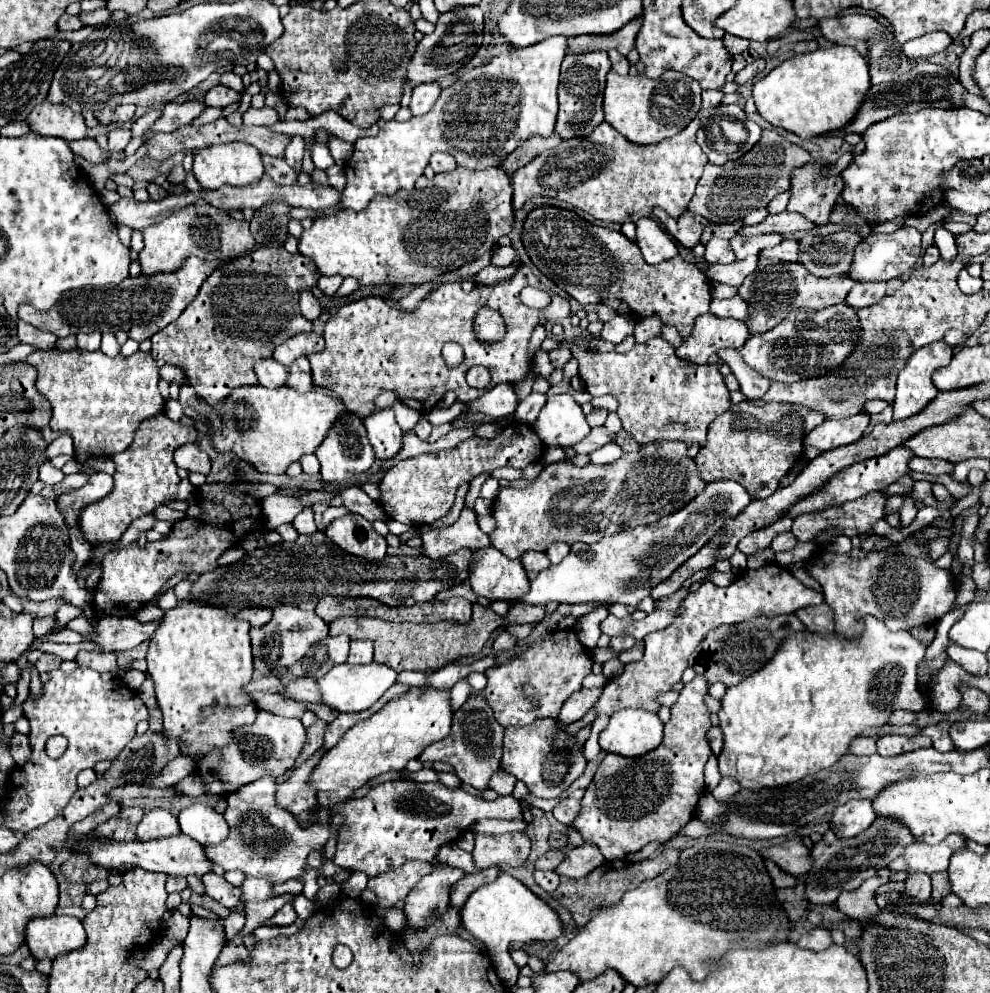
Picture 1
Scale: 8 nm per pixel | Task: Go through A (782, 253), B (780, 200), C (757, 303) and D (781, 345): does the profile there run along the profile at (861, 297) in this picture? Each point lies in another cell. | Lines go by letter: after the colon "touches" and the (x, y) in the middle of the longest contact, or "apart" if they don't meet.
A: apart
B: apart
C: touches (849, 291)
D: touches (850, 306)

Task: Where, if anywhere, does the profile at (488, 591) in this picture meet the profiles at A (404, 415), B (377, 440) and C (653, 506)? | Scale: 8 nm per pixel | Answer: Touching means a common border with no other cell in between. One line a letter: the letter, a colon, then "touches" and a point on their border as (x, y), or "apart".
A: apart
B: apart
C: touches (504, 553)

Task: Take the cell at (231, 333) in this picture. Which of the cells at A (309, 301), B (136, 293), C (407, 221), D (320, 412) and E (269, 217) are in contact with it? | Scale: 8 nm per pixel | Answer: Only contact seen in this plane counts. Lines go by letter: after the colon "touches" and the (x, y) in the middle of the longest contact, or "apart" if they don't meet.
A: touches (299, 306)
B: touches (187, 305)
C: touches (312, 261)
D: touches (233, 389)
E: touches (270, 246)

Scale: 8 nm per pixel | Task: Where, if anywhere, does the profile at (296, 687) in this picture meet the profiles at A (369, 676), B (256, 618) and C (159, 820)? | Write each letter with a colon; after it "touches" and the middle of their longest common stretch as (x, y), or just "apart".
A: touches (319, 691)
B: apart
C: apart

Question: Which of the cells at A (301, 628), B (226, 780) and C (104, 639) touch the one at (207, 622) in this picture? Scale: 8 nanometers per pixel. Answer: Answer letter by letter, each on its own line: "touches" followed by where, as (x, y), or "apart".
A: touches (251, 649)
B: touches (233, 737)
C: touches (155, 631)

